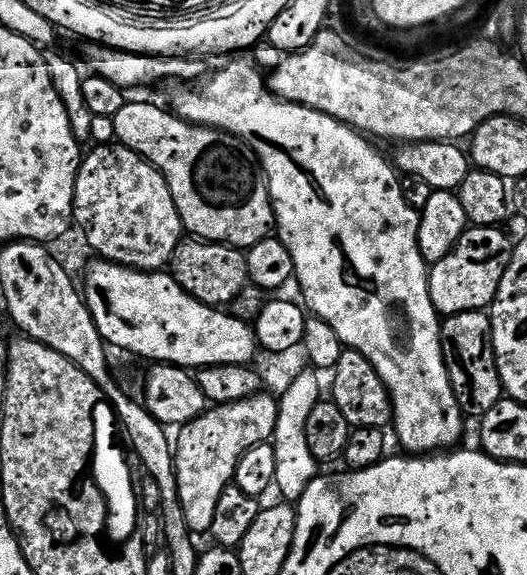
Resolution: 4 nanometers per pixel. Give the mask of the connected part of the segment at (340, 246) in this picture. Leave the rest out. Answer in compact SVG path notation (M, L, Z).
M247 58L232 59L227 62L232 62L232 64L225 65L216 76L209 77L210 75L208 75L206 79L196 83L194 86L180 87L183 89L172 98L170 107L175 115L181 117L187 123L228 132L230 136L235 136L238 140L243 141L255 153L255 159L258 160L259 167L267 182L267 189L271 195L271 204L275 207L274 227L277 229L277 239L283 243L285 250L289 250L289 254L293 258L294 279L297 284L299 280L299 288L303 291L304 301L302 300L302 303L308 309L311 307L315 311L312 313L318 319L329 322L329 326L333 326L333 331L337 333L337 338L341 338L344 349L361 354L373 366L373 370L377 370L377 378L381 378L381 382L391 399L393 429L395 428L395 436L399 439L400 446L404 448L400 449L407 454L435 454L440 450L447 450L458 445L455 443L463 436L465 413L459 408L459 400L455 396L455 391L451 385L449 370L445 366L441 317L431 301L429 282L427 281L429 266L423 260L423 255L417 242L419 212L413 206L409 206L409 202L405 202L400 173L396 171L388 157L386 160L371 145L374 143L366 135L356 132L354 128L335 120L332 116L326 116L317 110L306 108L300 104L289 104L286 100L278 99L275 93L271 91L265 76L262 76L249 61L243 59Z

